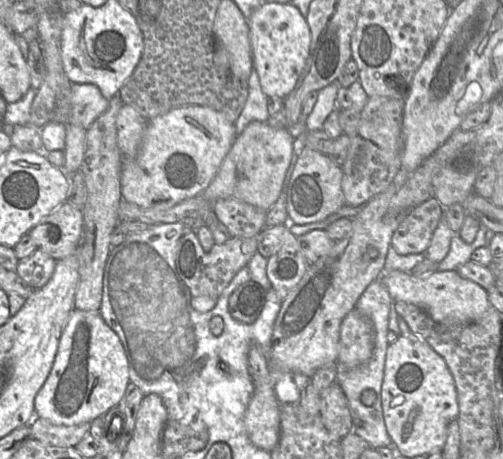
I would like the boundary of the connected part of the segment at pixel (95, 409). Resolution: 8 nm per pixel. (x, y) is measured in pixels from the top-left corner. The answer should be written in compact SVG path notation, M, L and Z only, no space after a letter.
M73 310L59 340L57 354L48 378L36 394L34 412L55 425L90 423L118 405L130 384L128 360L118 335L107 325L99 311Z

